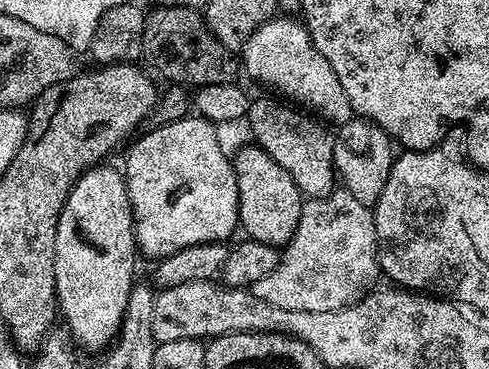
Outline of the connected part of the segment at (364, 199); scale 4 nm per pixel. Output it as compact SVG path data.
M352 118L337 129L334 137L334 171L341 187L350 191L356 202L374 205L384 194L384 182L396 159L396 152L387 132L371 120Z

